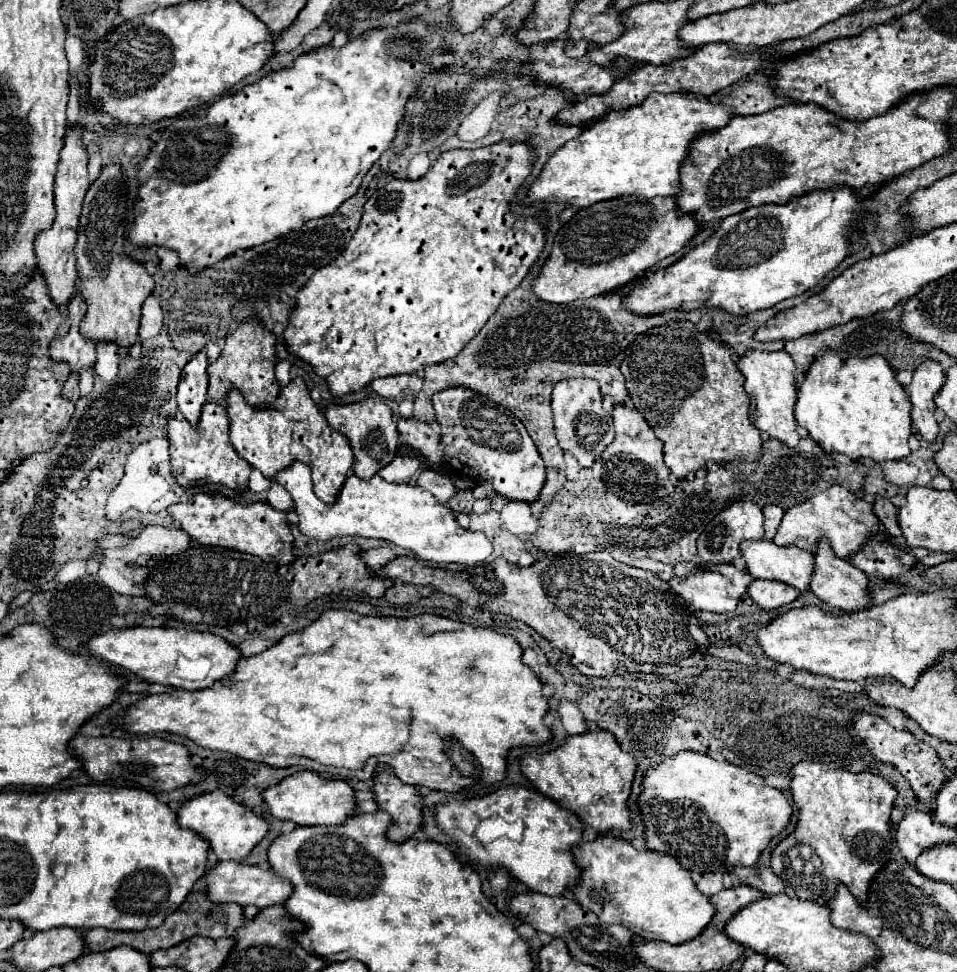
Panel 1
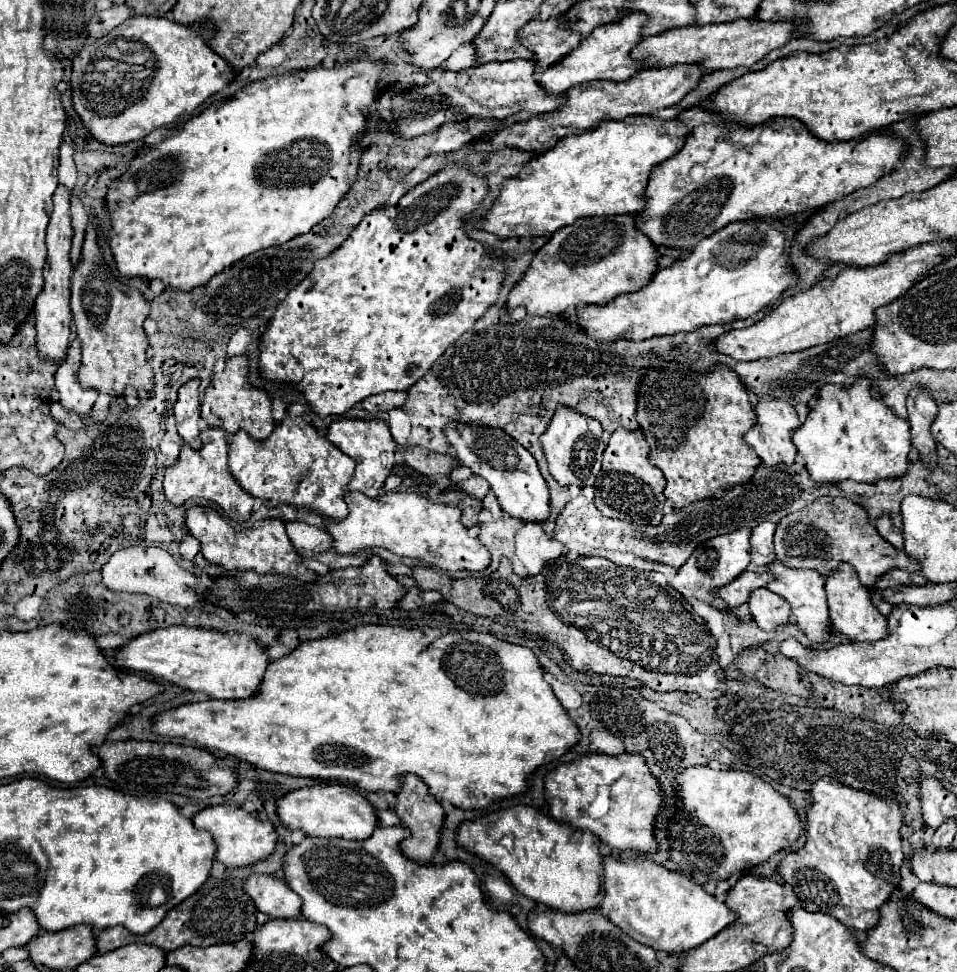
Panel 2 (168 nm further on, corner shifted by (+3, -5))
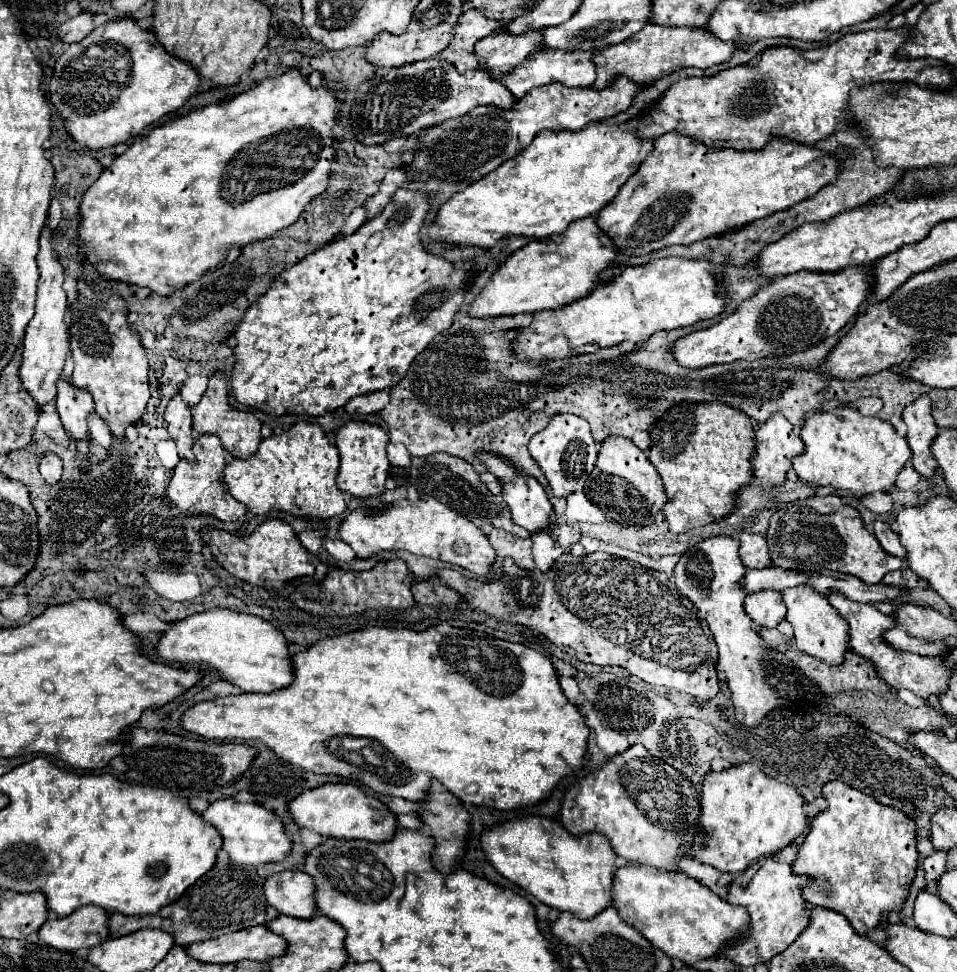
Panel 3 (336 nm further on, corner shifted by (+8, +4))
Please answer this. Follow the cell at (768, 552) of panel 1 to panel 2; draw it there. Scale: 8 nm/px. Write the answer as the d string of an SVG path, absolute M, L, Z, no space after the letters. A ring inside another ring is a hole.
M772 562L768 566L768 572L774 576L774 582L770 582L766 588L780 594L794 614L796 626L806 634L806 638L812 644L824 644L832 636L832 622L828 616L828 604L826 604L826 590L824 590L824 578L814 570L790 570L782 566L780 562Z

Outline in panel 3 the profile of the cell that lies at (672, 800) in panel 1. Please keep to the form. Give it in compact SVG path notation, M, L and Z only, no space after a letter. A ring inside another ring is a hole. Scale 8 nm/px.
M743 763L703 775L703 799L699 815L701 845L691 845L685 855L723 873L741 873L751 861L773 855L807 831L803 797L795 787L777 783L757 765Z

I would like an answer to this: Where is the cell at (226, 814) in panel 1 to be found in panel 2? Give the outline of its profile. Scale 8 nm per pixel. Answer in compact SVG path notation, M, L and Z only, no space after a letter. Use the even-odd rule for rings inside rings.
M228 804L208 806L200 810L192 820L198 830L206 830L214 836L214 842L218 846L216 860L228 868L252 866L254 862L266 860L276 848L278 834L274 830L274 824L270 820L258 820L254 814L242 810L240 806L228 806Z

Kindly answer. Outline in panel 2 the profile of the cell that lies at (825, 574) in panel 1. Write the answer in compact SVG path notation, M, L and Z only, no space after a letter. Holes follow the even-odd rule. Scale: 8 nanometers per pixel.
M846 564L840 566L840 570L832 572L826 578L826 594L828 594L828 608L834 630L848 636L854 642L874 642L888 636L888 622L878 612L878 608L872 604L870 592L860 584L854 570Z

